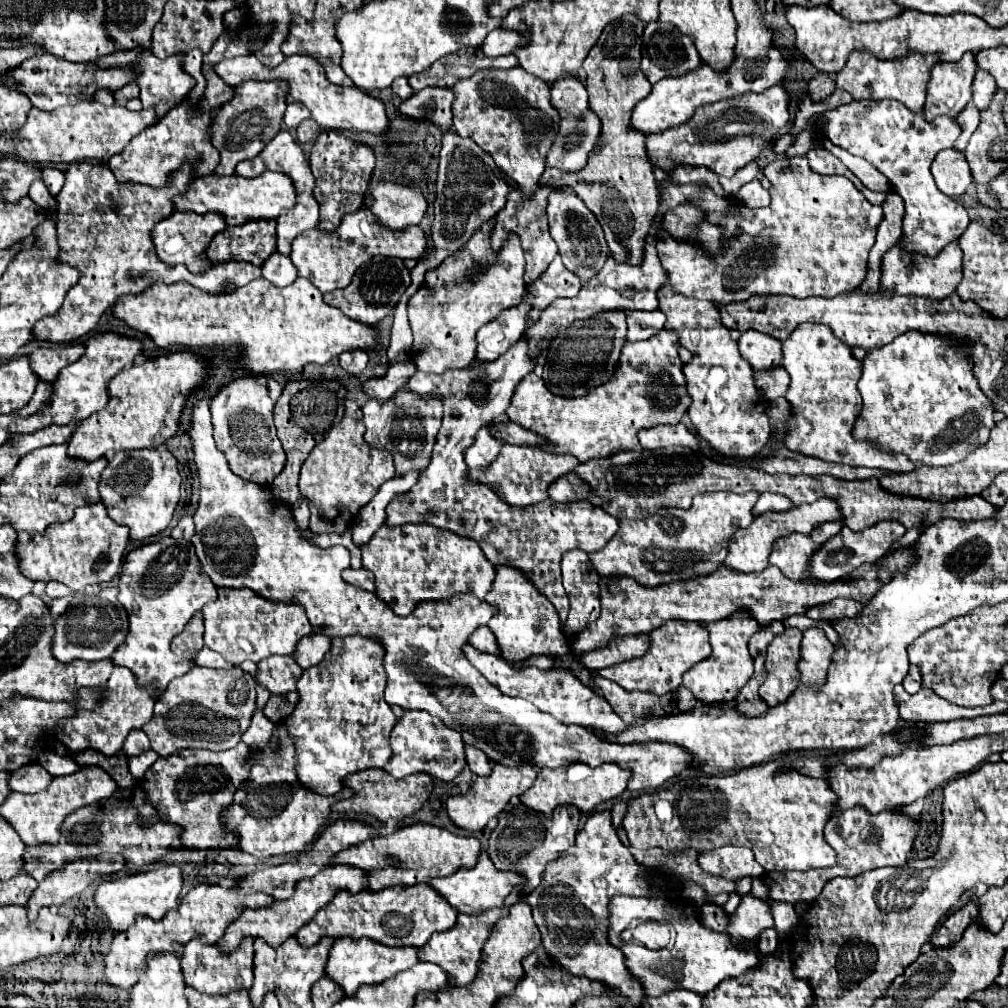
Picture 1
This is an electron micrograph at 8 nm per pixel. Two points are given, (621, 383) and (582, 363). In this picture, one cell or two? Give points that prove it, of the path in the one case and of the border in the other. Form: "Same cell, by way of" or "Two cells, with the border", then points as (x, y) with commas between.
Two cells, with the border (560, 396), (586, 396), (591, 389), (603, 386), (608, 380), (611, 380), (618, 369), (617, 363), (622, 355), (622, 348), (627, 342)

